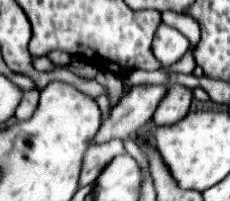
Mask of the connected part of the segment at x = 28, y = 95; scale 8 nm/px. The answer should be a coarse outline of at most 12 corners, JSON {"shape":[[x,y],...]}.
{"shape":[[24,90],[16,118],[24,120],[38,106],[38,90]]}

